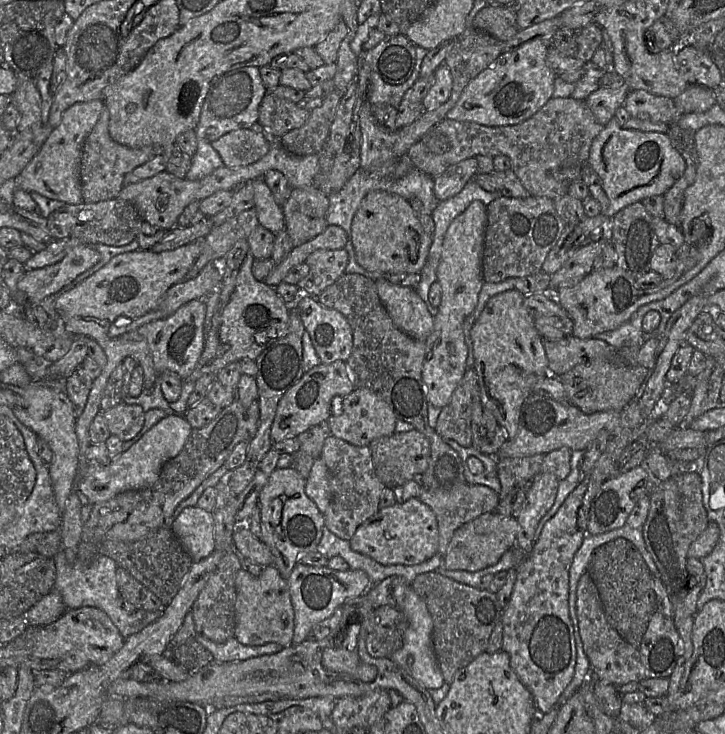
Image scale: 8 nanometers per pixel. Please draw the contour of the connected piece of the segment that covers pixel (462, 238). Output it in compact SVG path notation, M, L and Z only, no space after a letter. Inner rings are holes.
M479 200L457 216L447 229L442 254L436 271L442 289L441 304L434 317L433 330L425 341L422 380L427 400L436 408L444 408L462 380L466 370L468 348L464 339L463 323L474 311L479 293L485 283L482 276L482 257L487 225L487 207Z

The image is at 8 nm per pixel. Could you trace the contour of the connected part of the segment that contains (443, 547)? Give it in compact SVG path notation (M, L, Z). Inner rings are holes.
M462 484L451 490L436 490L423 488L418 499L434 512L439 531L438 553L444 556L454 532L462 525L485 513L495 512L500 502L499 494L494 490L473 484Z

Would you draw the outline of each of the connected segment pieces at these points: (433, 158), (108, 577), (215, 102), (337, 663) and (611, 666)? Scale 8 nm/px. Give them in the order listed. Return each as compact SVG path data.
M552 97L532 117L516 125L485 126L445 118L432 129L443 133L450 146L445 153L434 154L420 141L413 144L407 156L419 171L435 178L448 167L469 158L505 155L530 196L555 200L568 194L569 185L578 177L580 168L588 163L591 144L603 125L597 122L585 100Z
M60 550L53 559L56 566L54 590L60 592L67 609L90 606L103 610L125 639L140 632L162 616L163 610L146 611L139 608L129 613L123 609L124 599L120 594L116 578L118 565L112 558L97 555L89 564L83 564L78 559L74 563L69 563L64 551Z
M257 67L232 70L212 80L202 105L198 124L194 129L198 144L196 153L191 157L191 167L186 175L187 180L202 179L217 168L224 166L222 159L213 147L213 143L229 132L250 129L252 125L257 123L259 106L267 93L268 90Z
M357 621L347 632L342 633L338 643L326 649L322 654L322 665L327 670L348 674L363 682L371 682L377 676L377 668L363 662L358 656L358 632L360 621Z
M587 572L577 585L576 611L583 649L589 659L596 680L609 682L616 688L647 678L646 669L640 659L639 648L626 642L608 623L595 583Z

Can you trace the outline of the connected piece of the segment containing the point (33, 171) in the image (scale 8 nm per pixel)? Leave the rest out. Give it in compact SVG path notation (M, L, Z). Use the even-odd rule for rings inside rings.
M102 100L78 102L70 106L63 113L60 124L52 130L38 153L15 178L19 187L27 192L37 192L49 199L66 204L83 203L80 180L83 144L97 123L103 107Z

